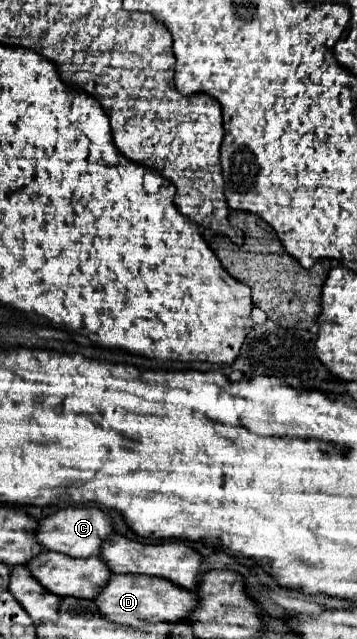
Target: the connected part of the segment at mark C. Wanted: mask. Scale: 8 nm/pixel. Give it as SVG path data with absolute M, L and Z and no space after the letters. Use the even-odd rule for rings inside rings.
M66 506L61 511L39 521L37 539L49 551L59 551L71 557L99 557L99 547L107 535L113 535L113 519L95 506Z

